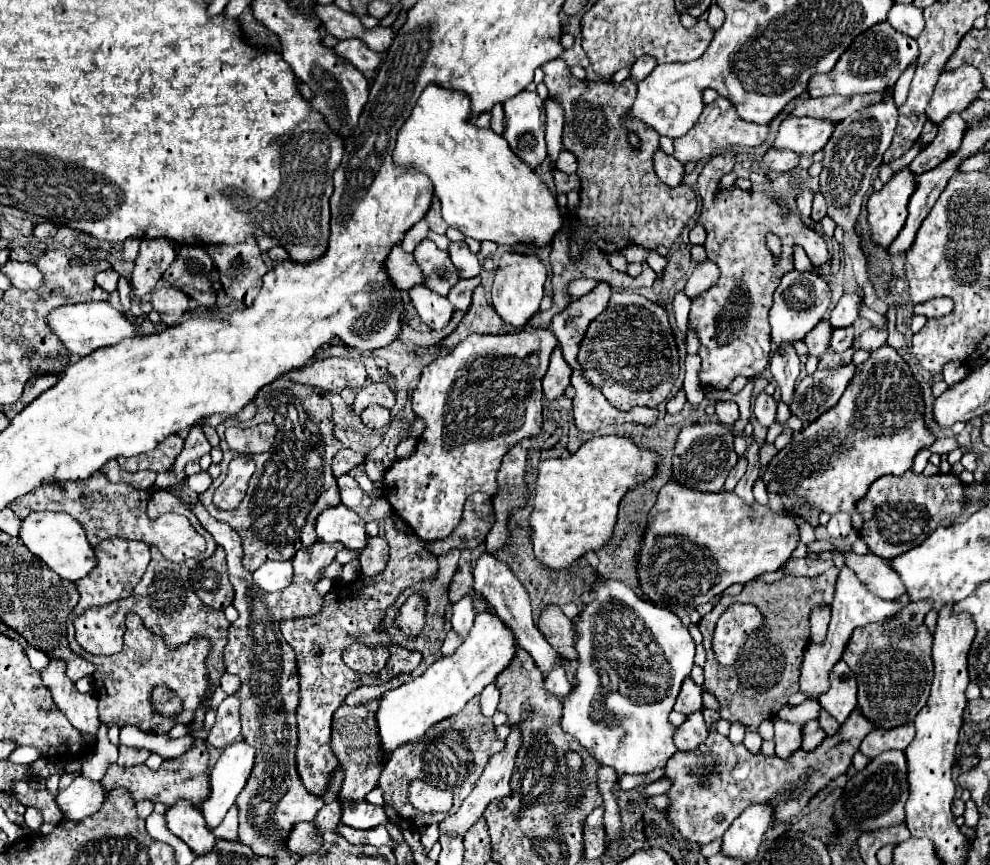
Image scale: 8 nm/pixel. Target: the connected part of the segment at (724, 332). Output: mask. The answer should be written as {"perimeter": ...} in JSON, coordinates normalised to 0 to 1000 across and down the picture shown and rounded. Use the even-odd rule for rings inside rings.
{"perimeter":[[[730,175],[728,179],[722,179],[714,186],[714,191],[710,193],[708,202],[706,202],[706,225],[710,230],[710,244],[708,244],[708,253],[706,258],[712,262],[714,267],[714,279],[712,279],[712,288],[714,288],[714,297],[718,302],[724,304],[728,320],[724,325],[724,329],[720,329],[718,334],[714,334],[712,339],[704,341],[698,350],[698,362],[696,362],[696,373],[700,378],[700,385],[706,392],[706,406],[704,410],[708,413],[708,429],[706,429],[706,443],[712,450],[734,450],[736,443],[744,436],[765,436],[769,434],[769,429],[773,427],[773,422],[777,420],[777,410],[779,410],[779,390],[777,390],[777,369],[775,362],[779,357],[781,350],[781,336],[787,329],[789,320],[797,313],[801,313],[801,290],[799,286],[805,281],[809,286],[813,286],[817,302],[821,306],[829,306],[833,302],[837,302],[837,288],[835,281],[829,272],[825,272],[821,265],[813,262],[809,258],[809,253],[805,249],[789,249],[787,235],[775,225],[775,223],[767,223],[767,221],[748,221],[744,216],[726,221],[726,207],[736,200],[736,195],[740,195],[742,188],[742,177],[740,175]],[[775,269],[783,269],[789,274],[791,281],[791,290],[789,297],[783,299],[779,295],[779,290],[773,283],[773,272]]]}

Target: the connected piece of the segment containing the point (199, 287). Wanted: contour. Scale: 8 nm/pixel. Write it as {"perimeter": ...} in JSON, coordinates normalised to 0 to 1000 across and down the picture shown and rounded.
{"perimeter":[[[185,283],[173,309],[165,316],[165,325],[183,334],[201,353],[215,355],[219,350],[219,336],[213,325],[217,313],[217,304],[205,286]]]}

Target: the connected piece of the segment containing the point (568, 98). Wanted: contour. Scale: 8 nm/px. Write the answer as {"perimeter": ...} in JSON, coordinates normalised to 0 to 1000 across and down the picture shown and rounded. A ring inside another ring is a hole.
{"perimeter":[[[559,68],[548,75],[551,77],[551,98],[555,103],[555,112],[559,112],[571,128],[571,149],[569,149],[569,168],[573,175],[577,175],[583,182],[583,202],[587,205],[589,218],[587,218],[587,235],[581,246],[577,246],[577,262],[579,276],[577,281],[577,297],[585,297],[585,286],[589,283],[591,276],[597,276],[603,281],[603,286],[609,292],[621,292],[627,290],[633,283],[647,283],[654,288],[662,288],[664,283],[678,286],[696,253],[702,249],[704,242],[704,225],[696,214],[686,214],[686,216],[674,216],[670,214],[662,200],[660,200],[660,177],[666,172],[666,156],[649,145],[647,140],[637,140],[633,138],[633,128],[637,119],[641,117],[643,108],[643,96],[637,91],[631,91],[625,98],[617,98],[613,94],[603,94],[603,96],[581,96],[575,87],[575,80],[571,71]],[[639,151],[647,158],[647,172],[639,175],[633,165],[633,154]]]}

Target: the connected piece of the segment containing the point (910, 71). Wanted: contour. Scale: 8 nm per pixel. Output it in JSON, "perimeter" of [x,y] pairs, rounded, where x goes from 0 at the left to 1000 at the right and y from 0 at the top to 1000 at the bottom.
{"perimeter":[[[926,72],[919,75],[903,98],[903,114],[908,125],[916,114],[919,96],[925,81]]]}

